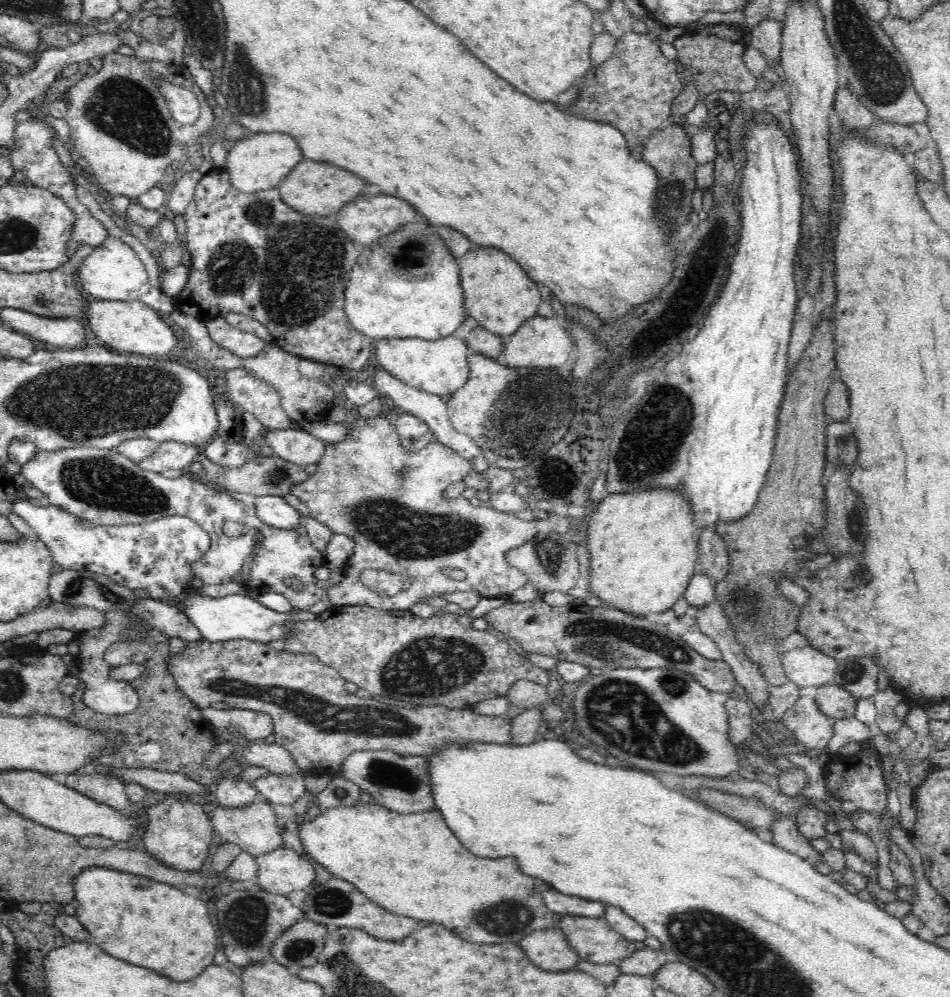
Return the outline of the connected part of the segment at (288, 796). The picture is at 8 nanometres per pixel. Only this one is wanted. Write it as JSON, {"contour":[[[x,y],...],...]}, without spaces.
{"contour":[[[266,775],[253,782],[255,789],[259,792],[259,799],[273,805],[292,806],[300,800],[300,796],[306,791],[302,779],[288,780],[279,776]]]}

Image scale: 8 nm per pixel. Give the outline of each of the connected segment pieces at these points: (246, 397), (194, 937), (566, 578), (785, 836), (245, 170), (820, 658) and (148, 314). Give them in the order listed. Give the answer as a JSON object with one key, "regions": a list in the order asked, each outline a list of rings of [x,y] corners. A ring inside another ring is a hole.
{"regions":[[[[233,370],[226,375],[229,400],[237,405],[243,412],[255,415],[264,426],[264,430],[288,430],[294,428],[294,420],[286,413],[283,408],[282,396],[276,387],[268,386],[266,380],[253,378],[250,372],[243,370]]],[[[86,867],[73,882],[74,899],[78,903],[75,915],[89,932],[89,944],[98,946],[104,953],[152,968],[170,979],[187,981],[198,976],[208,964],[212,964],[216,954],[216,934],[202,896],[190,889],[184,890],[164,882],[142,878],[138,874],[119,872],[114,868]]],[[[554,531],[549,532],[547,535],[536,533],[522,546],[507,550],[505,559],[510,566],[524,571],[528,575],[529,582],[542,593],[568,592],[572,588],[582,585],[582,577],[578,569],[578,558],[576,557],[574,545],[571,544],[570,539],[566,539]]],[[[779,814],[779,820],[772,830],[774,845],[807,860],[818,873],[832,875],[830,865],[824,861],[822,854],[814,849],[806,836],[800,832],[794,818]]],[[[247,134],[229,150],[223,168],[230,173],[230,180],[236,189],[240,192],[253,193],[278,187],[279,182],[282,182],[282,179],[302,160],[304,160],[302,148],[298,146],[294,137],[288,134]]],[[[794,644],[781,658],[785,675],[799,688],[819,687],[832,682],[837,659],[826,653],[806,646]]],[[[91,300],[86,308],[85,320],[90,320],[96,336],[112,350],[122,350],[122,354],[142,354],[142,356],[166,356],[176,348],[180,340],[177,329],[164,315],[140,301]]]]}

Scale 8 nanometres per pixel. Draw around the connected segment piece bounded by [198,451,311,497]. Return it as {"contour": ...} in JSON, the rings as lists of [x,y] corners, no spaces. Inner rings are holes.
{"contour":[[[204,451],[198,458],[203,470],[207,472],[207,479],[231,490],[234,494],[252,494],[252,496],[282,495],[286,490],[290,490],[294,484],[302,483],[311,478],[306,472],[304,465],[297,465],[282,458],[252,458],[240,469],[222,469],[222,466],[214,464],[210,459],[208,451]]]}

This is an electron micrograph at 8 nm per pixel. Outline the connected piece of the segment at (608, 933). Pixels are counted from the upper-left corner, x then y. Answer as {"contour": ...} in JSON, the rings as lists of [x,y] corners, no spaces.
{"contour":[[[564,915],[558,926],[570,939],[571,946],[585,960],[594,964],[617,963],[636,952],[638,944],[628,939],[602,917]]]}

